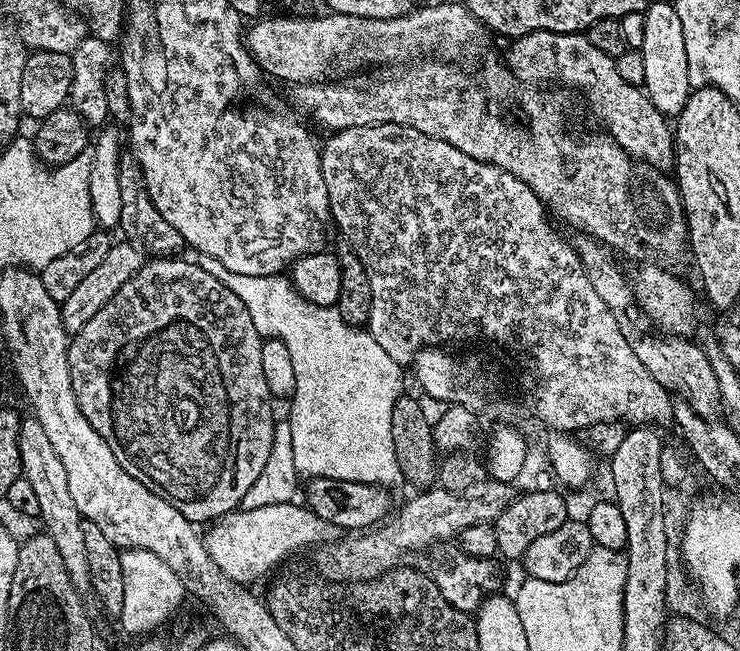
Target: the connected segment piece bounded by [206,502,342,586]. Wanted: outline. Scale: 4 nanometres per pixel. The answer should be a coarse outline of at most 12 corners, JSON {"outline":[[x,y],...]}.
{"outline":[[300,502],[241,507],[208,530],[210,558],[245,586],[290,552],[331,544]]}

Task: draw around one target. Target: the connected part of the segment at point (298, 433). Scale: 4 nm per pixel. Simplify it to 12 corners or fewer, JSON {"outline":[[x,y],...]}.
{"outline":[[283,275],[218,278],[294,364],[301,477],[401,483],[402,366]]}

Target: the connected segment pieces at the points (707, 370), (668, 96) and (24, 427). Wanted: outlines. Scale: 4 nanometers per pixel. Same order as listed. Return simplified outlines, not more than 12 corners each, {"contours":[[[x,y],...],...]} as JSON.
{"contours":[[[631,333],[630,350],[663,388],[698,415],[722,408],[703,347],[688,338]],[[675,3],[644,9],[643,91],[666,118],[686,106],[686,42]],[[35,418],[20,422],[20,467],[66,574],[91,593],[65,467]]]}

